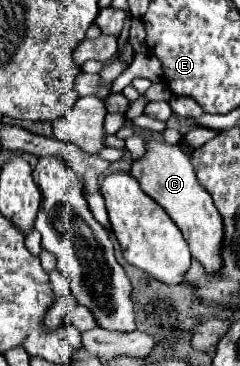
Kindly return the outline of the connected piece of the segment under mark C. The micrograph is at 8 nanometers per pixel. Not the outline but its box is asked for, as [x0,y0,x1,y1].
[131,138,223,272]

